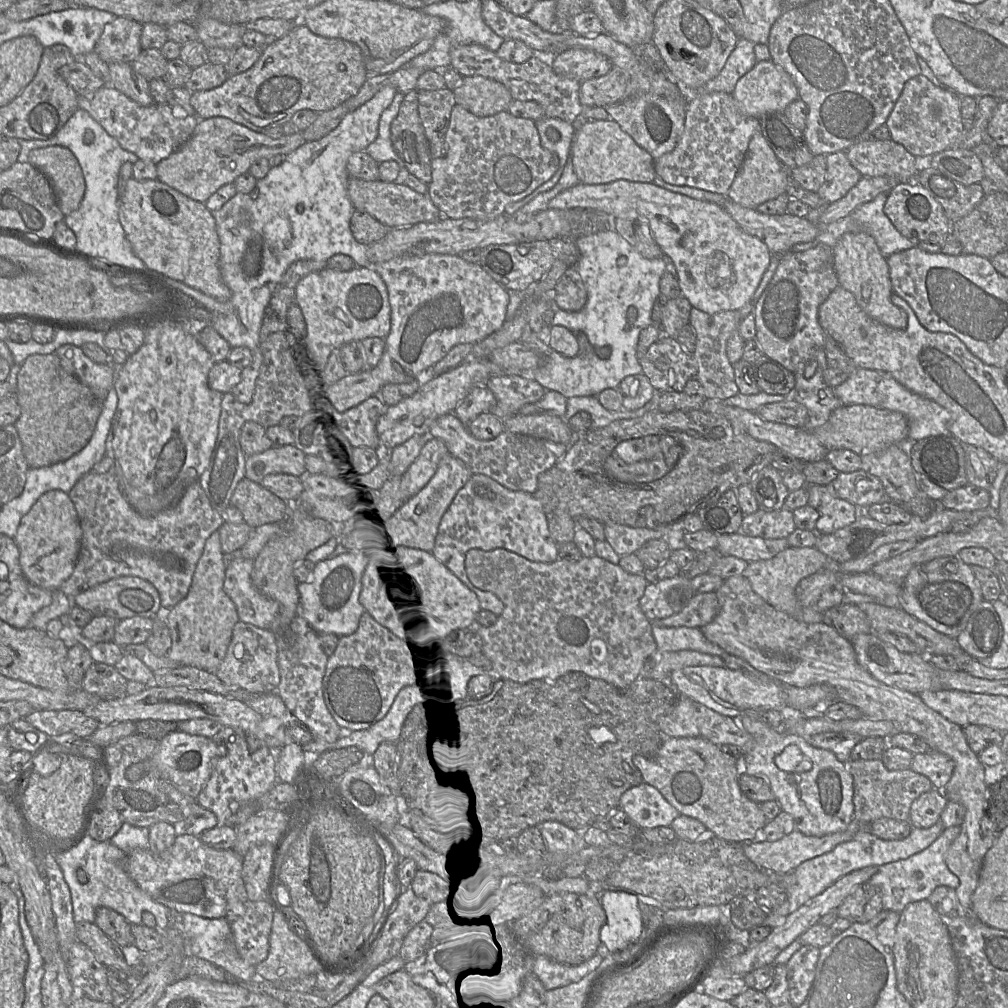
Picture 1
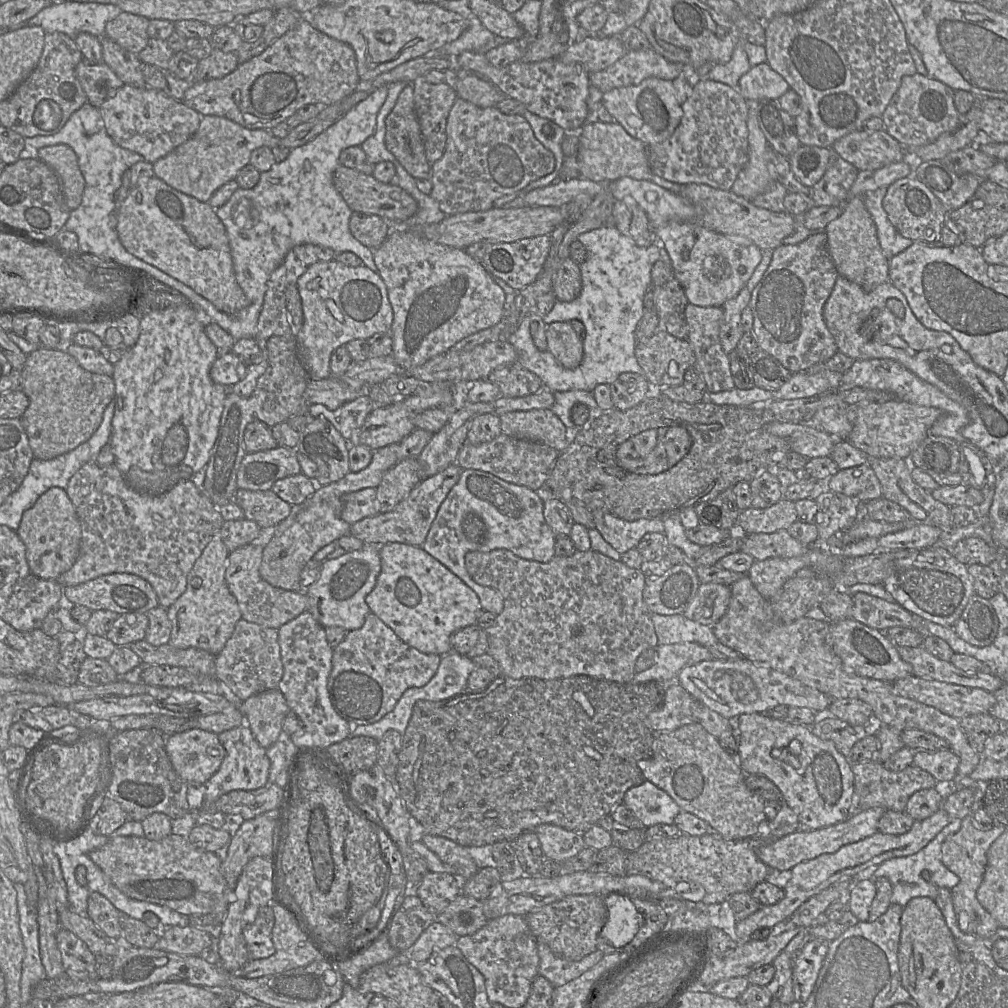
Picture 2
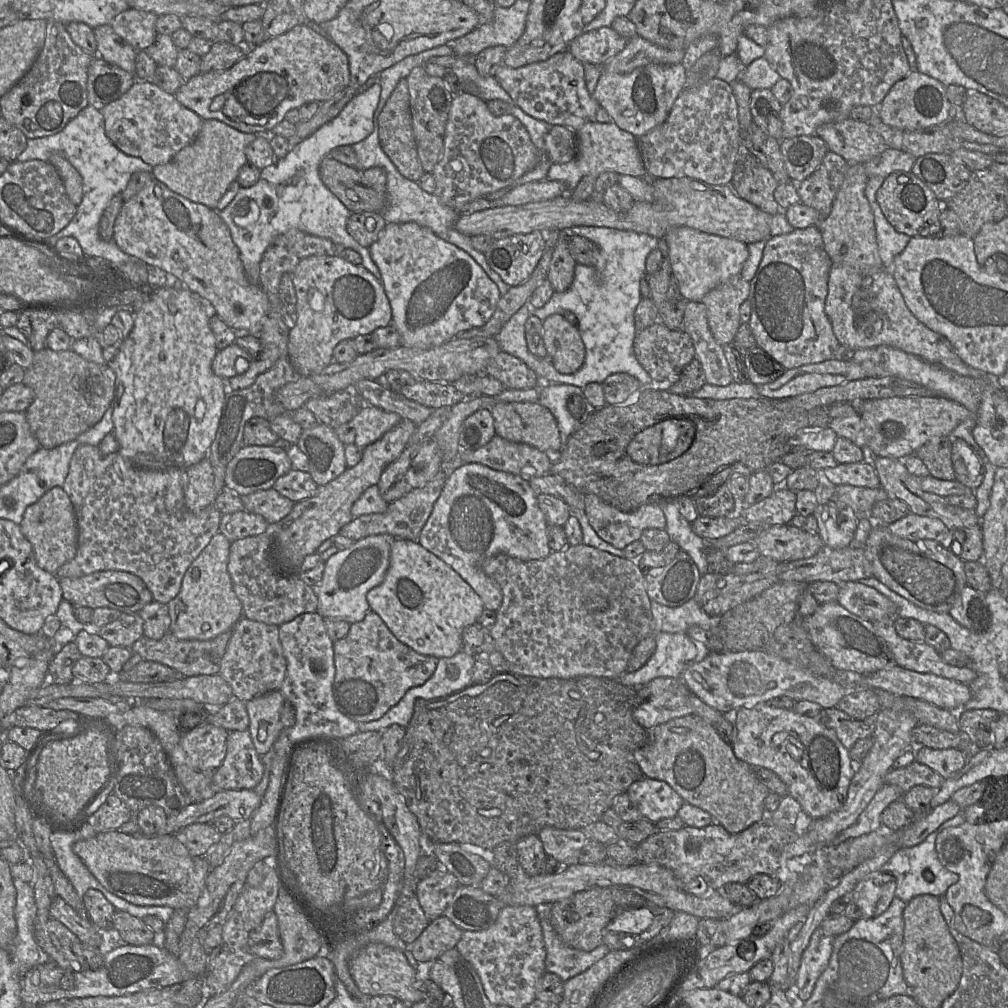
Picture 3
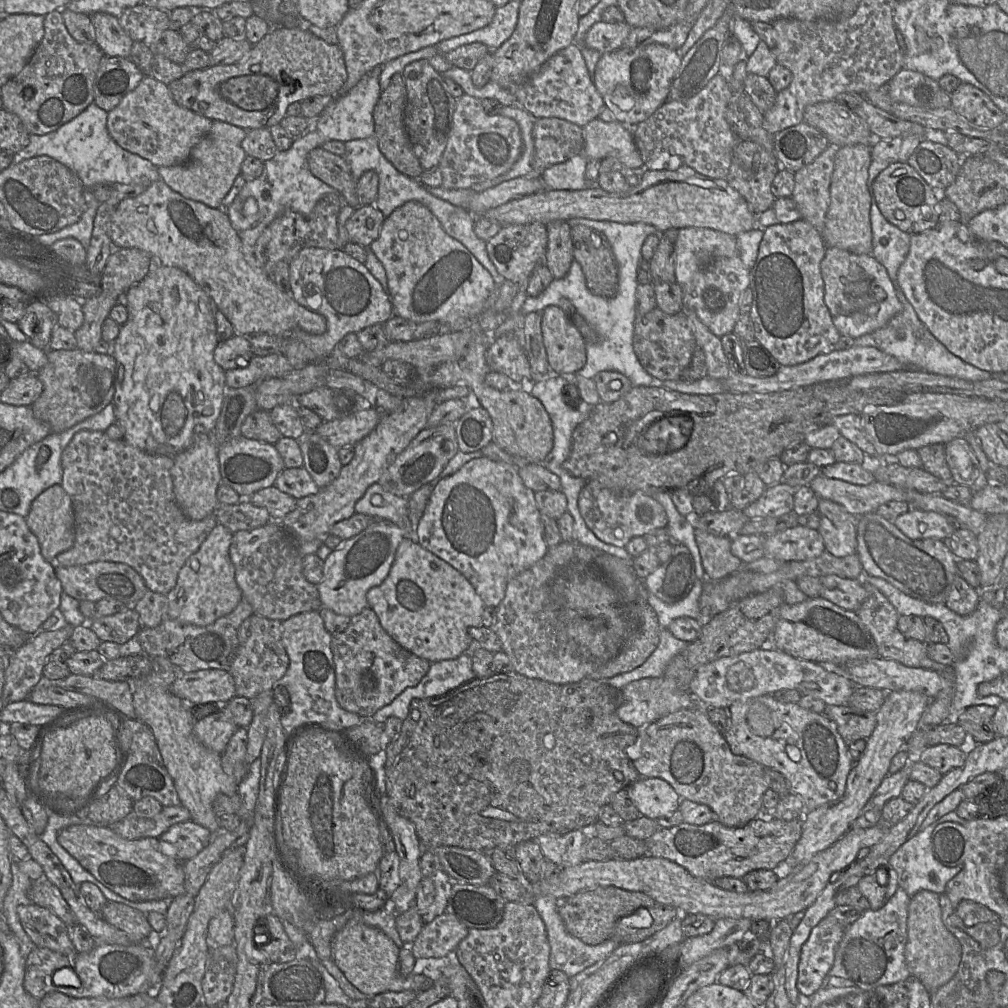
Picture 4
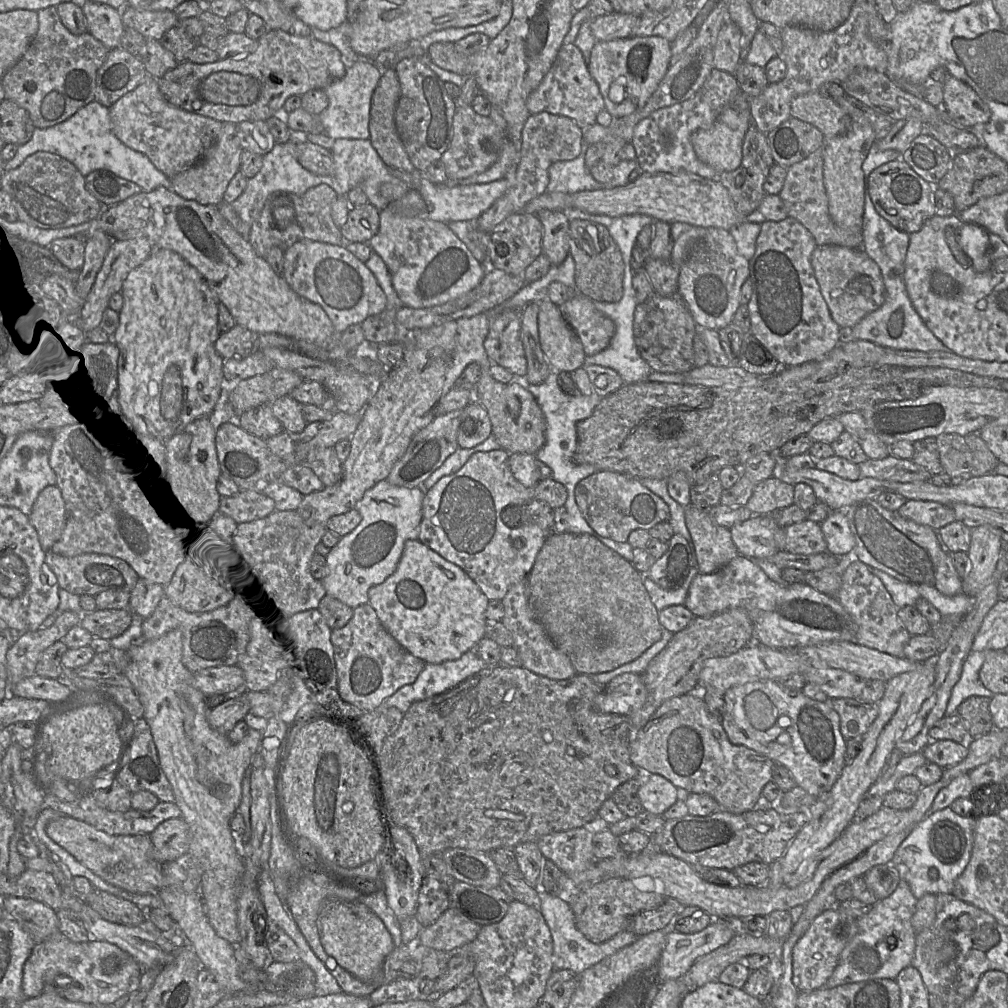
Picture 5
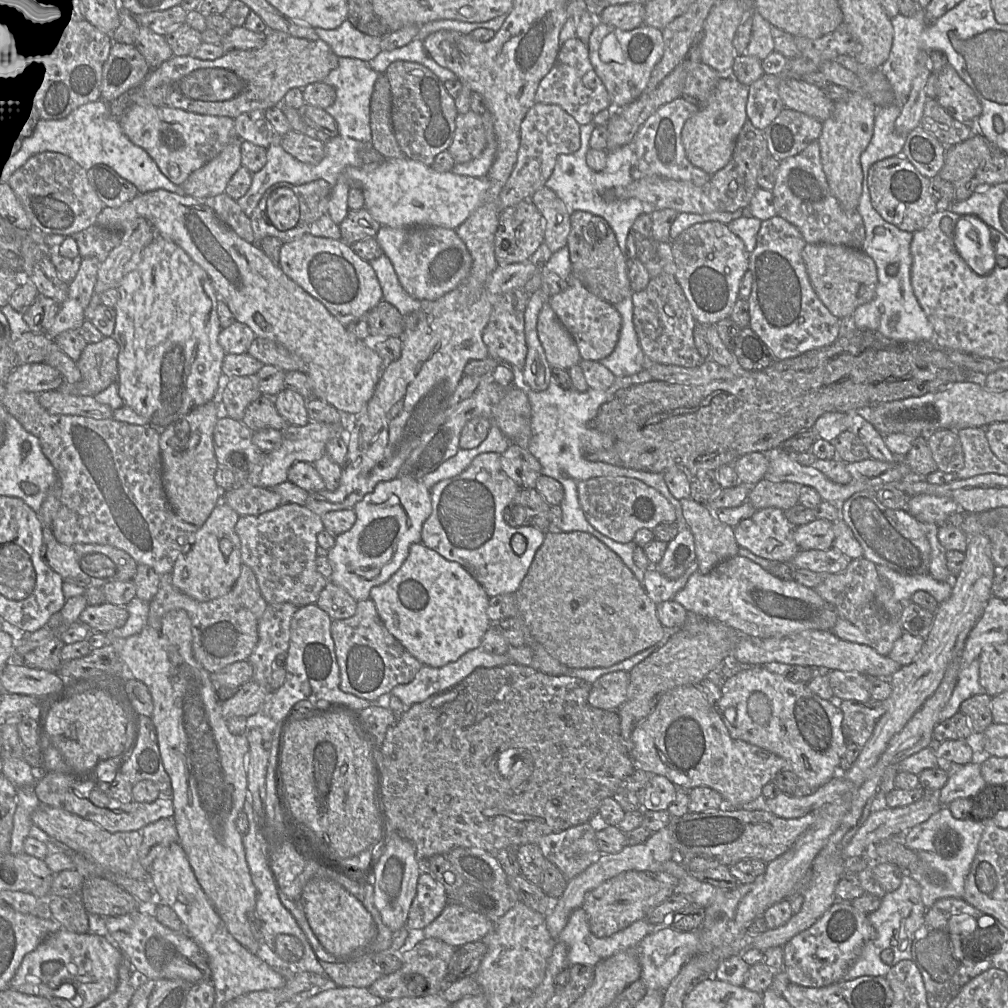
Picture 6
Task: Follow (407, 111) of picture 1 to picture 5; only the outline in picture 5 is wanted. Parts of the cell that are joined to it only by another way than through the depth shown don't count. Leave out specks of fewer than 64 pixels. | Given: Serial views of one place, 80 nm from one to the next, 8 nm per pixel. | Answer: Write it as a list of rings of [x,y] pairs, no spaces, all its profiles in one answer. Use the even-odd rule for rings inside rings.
[[[393,67],[382,69],[381,78],[371,99],[369,119],[370,141],[388,167],[413,172],[418,170],[409,159],[395,123],[395,112],[400,98],[400,92],[400,82],[395,69]]]

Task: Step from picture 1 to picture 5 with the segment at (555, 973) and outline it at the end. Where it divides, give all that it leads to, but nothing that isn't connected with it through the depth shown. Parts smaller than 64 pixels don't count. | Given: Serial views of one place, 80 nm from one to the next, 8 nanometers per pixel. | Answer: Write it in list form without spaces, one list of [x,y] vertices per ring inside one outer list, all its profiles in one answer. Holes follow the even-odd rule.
[[[539,888],[539,896],[541,901],[540,912],[549,927],[552,937],[552,963],[554,970],[568,969],[576,974],[581,974],[584,970],[615,954],[622,948],[631,945],[638,939],[638,936],[632,930],[626,928],[605,942],[591,942],[576,927],[574,914],[569,904],[569,893],[567,896],[557,896]]]

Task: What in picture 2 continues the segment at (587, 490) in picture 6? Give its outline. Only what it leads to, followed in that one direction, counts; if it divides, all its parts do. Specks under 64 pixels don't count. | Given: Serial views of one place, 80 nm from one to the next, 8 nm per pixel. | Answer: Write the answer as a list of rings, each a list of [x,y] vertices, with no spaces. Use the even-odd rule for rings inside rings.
[[[593,510],[595,528],[604,540],[620,554],[637,548],[647,533],[664,533],[661,517],[627,521],[601,510]]]

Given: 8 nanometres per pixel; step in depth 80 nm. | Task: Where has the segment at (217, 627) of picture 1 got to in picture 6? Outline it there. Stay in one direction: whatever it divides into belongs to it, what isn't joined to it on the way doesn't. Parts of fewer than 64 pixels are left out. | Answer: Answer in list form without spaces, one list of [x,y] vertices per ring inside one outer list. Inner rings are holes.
[[[219,502],[210,516],[198,529],[195,541],[189,551],[180,555],[172,571],[172,583],[189,597],[207,602],[227,594],[240,576],[241,543],[235,532],[240,515],[228,504]]]

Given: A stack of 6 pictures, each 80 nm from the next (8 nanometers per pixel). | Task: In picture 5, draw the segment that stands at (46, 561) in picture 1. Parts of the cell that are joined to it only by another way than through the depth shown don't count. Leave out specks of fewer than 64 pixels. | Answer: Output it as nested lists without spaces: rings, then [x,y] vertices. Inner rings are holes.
[[[57,485],[47,486],[39,493],[29,520],[38,533],[43,550],[50,550],[66,524],[65,502]]]

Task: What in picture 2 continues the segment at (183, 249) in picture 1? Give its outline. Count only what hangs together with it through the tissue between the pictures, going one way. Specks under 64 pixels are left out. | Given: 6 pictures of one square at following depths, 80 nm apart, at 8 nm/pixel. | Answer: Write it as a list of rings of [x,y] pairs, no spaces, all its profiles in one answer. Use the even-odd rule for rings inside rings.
[[[156,176],[138,180],[117,209],[116,230],[122,245],[135,257],[176,278],[209,300],[220,311],[233,314],[246,305],[237,283],[225,226],[208,202],[201,202],[169,186]]]

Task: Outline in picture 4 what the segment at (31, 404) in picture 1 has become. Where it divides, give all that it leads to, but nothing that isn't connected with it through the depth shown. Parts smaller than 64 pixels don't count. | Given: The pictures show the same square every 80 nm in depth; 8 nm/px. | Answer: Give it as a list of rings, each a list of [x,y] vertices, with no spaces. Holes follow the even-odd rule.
[[[81,349],[47,350],[47,362],[36,373],[43,384],[43,391],[31,405],[34,416],[49,424],[51,432],[66,431],[79,422],[84,421],[112,403],[115,394],[116,361],[113,355],[98,352],[85,352]]]

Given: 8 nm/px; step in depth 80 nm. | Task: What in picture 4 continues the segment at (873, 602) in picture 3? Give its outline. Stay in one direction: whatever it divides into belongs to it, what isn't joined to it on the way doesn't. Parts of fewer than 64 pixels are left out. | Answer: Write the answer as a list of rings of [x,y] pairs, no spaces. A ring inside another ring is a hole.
[[[826,575],[820,581],[821,596],[847,610],[856,611],[866,598],[866,590],[858,579]]]

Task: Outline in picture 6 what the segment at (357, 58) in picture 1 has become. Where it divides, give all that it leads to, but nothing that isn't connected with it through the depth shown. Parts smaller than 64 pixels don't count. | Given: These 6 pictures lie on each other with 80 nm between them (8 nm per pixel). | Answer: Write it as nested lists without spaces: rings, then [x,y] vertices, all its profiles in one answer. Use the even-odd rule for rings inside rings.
[[[267,31],[262,47],[229,51],[215,60],[201,60],[191,55],[176,56],[163,62],[157,69],[149,72],[143,82],[120,95],[109,103],[113,116],[120,119],[130,106],[152,104],[155,106],[183,109],[185,111],[214,116],[228,116],[235,119],[240,114],[253,110],[267,110],[280,106],[285,94],[292,88],[303,89],[308,84],[325,81],[328,74],[336,69],[339,57],[323,40],[311,41],[297,38],[281,31]]]

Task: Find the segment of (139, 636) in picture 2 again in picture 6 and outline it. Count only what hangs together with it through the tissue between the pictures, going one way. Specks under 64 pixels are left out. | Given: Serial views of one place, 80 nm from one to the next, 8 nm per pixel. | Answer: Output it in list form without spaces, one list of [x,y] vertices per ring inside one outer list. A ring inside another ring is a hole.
[[[103,603],[98,606],[88,605],[80,614],[79,622],[91,630],[107,633],[122,627],[128,619],[128,612],[122,606]]]

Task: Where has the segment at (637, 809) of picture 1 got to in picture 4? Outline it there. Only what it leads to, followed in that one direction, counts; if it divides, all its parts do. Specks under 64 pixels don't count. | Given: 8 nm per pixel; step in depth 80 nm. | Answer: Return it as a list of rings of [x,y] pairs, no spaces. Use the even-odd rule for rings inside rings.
[[[658,777],[639,778],[627,789],[640,813],[656,821],[674,813],[681,800],[685,800],[668,782]]]

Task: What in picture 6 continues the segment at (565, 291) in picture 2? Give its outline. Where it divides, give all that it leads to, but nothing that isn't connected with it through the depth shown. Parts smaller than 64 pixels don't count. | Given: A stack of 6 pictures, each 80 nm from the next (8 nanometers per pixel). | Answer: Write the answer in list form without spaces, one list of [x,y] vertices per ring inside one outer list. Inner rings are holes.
[[[543,186],[530,198],[544,218],[544,242],[552,253],[567,246],[571,211],[550,188]]]

